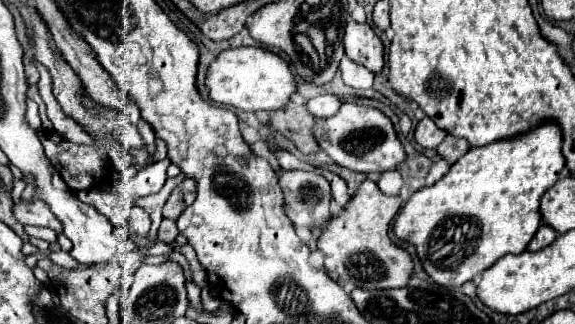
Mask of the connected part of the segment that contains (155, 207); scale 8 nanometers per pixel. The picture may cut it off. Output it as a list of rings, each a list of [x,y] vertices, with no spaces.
[[[182,174],[176,176],[176,178],[170,178],[170,180],[166,180],[166,184],[162,186],[160,192],[134,200],[134,206],[144,208],[144,210],[150,214],[150,218],[152,218],[152,228],[150,228],[150,232],[148,232],[148,236],[146,236],[150,242],[158,242],[158,228],[160,228],[160,222],[162,222],[162,206],[164,206],[164,202],[166,202],[168,194],[172,192],[172,188],[178,186],[182,180],[184,180]]]

